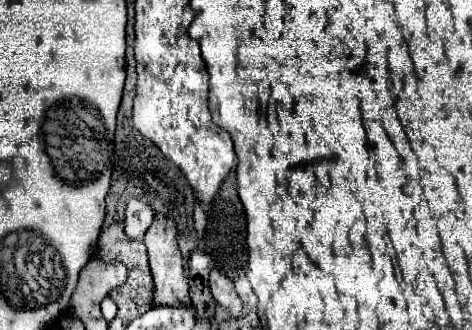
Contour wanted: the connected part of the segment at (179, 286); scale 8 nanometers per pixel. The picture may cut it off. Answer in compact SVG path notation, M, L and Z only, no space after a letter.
M156 215L154 223L146 231L144 245L148 249L148 263L150 263L150 273L154 281L154 295L152 295L152 305L168 305L168 307L182 307L188 303L188 283L184 275L184 261L176 243L176 223L172 219L166 219L164 215Z

